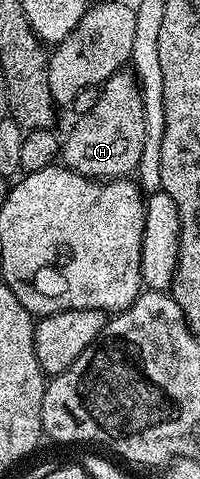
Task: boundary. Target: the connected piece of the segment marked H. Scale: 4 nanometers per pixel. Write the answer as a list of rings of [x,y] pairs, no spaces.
[[[123,69],[108,77],[98,92],[96,105],[87,115],[77,120],[78,124],[67,133],[60,143],[60,159],[70,170],[87,175],[90,179],[125,179],[133,176],[138,169],[140,153],[144,153],[144,105],[142,93],[138,90],[138,80],[133,70]]]

